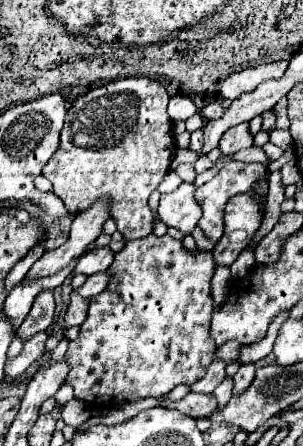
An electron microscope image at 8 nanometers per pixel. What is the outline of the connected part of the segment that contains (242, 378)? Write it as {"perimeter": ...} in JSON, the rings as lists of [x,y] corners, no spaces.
{"perimeter":[[[246,363],[240,367],[240,371],[234,375],[234,389],[232,389],[232,395],[240,395],[248,389],[248,385],[252,385],[256,377],[256,367],[252,363]]]}

